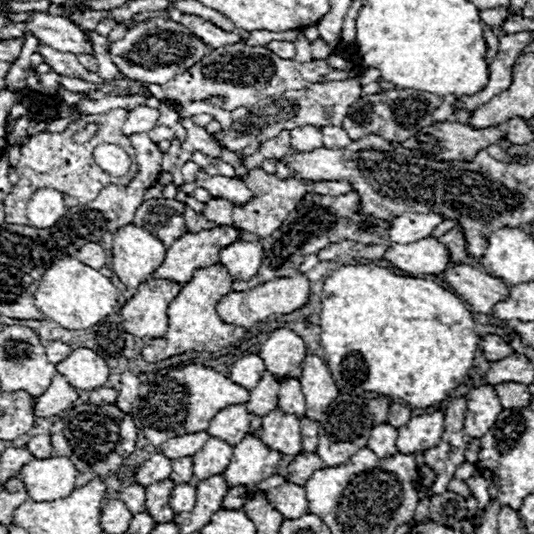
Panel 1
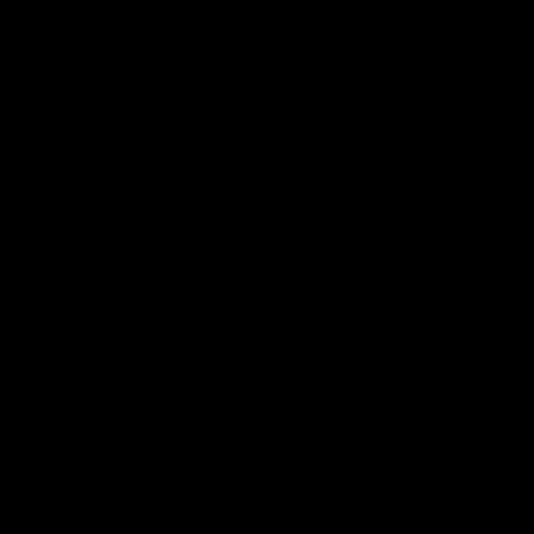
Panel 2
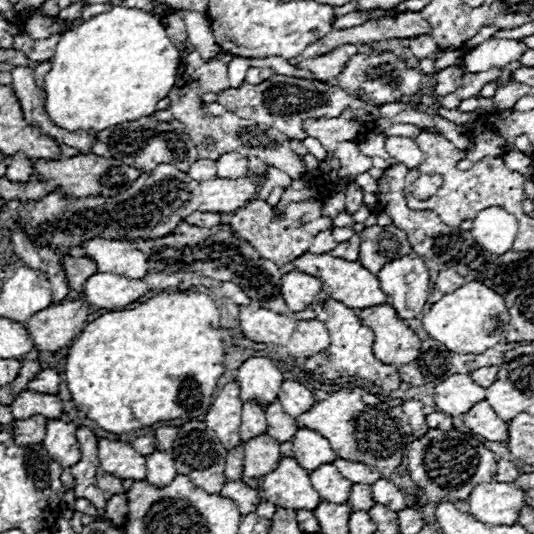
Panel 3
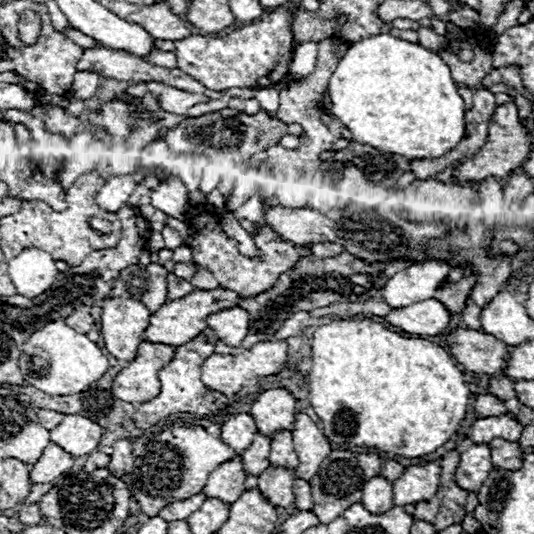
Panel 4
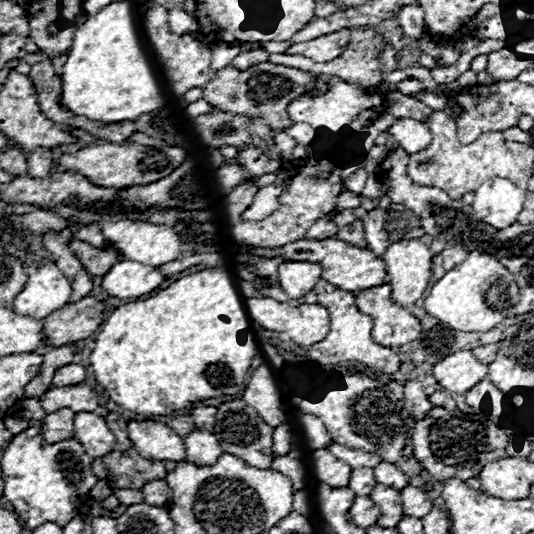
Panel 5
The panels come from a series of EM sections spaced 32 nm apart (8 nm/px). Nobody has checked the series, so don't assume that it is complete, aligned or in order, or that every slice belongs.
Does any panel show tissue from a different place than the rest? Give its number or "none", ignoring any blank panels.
none

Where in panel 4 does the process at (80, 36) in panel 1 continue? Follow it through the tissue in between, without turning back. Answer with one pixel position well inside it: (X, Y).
(8, 97)

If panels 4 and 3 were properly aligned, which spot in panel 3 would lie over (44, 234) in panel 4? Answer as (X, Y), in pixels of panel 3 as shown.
(480, 192)

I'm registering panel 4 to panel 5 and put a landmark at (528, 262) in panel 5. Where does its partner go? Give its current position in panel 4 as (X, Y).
(7, 333)

